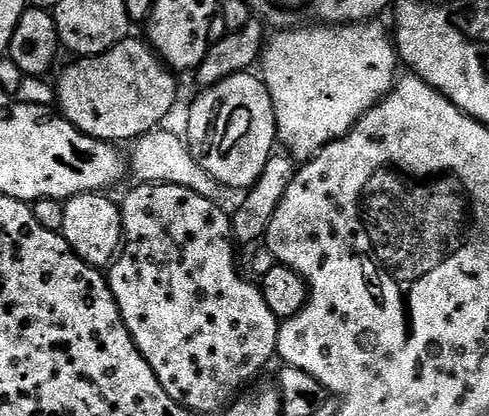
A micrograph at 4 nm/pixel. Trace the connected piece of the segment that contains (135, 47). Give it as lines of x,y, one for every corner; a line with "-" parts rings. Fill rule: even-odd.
136,36
124,38
105,54
94,58
81,58
69,66
55,81
55,106
60,117
66,118
76,130
92,138
114,144
132,143
143,134
150,133
162,125
161,122
173,110
177,102
177,82
174,71
157,57
148,41

